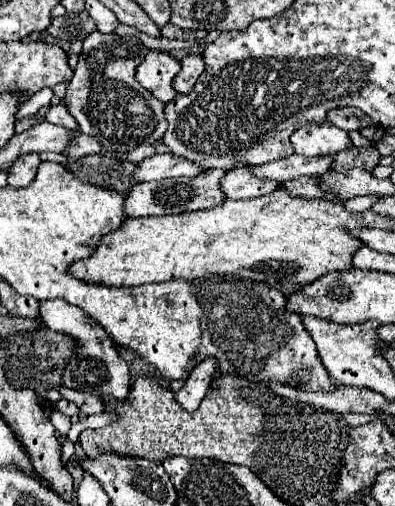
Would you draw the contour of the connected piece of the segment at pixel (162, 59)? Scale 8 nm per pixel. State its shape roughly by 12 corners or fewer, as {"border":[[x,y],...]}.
{"border":[[150,50],[136,80],[160,102],[176,94],[180,62],[168,52]]}

